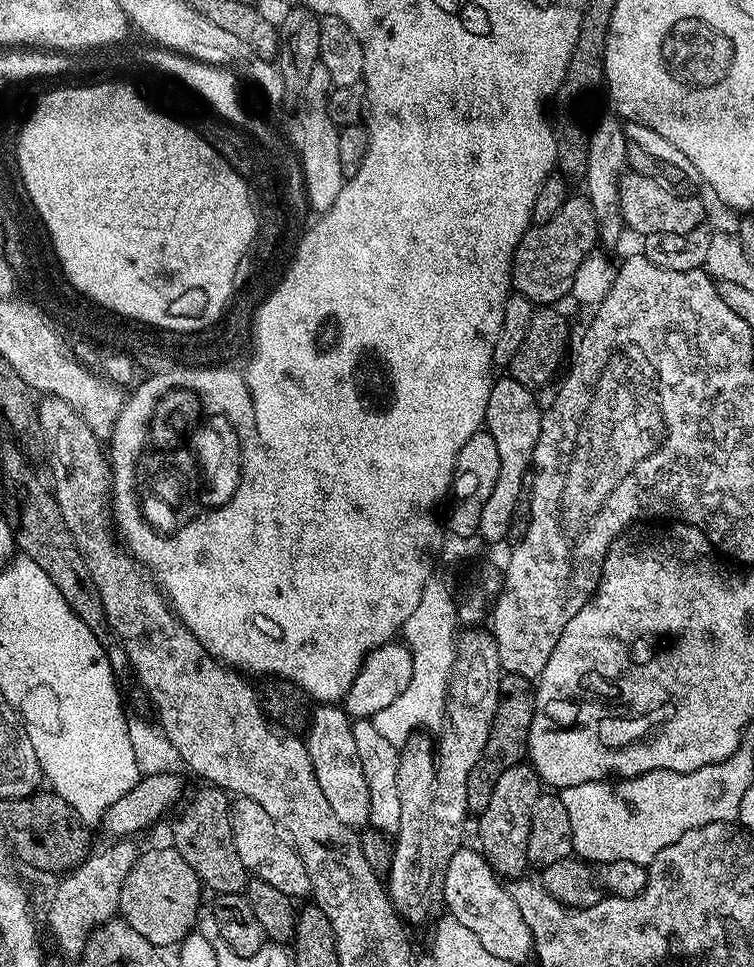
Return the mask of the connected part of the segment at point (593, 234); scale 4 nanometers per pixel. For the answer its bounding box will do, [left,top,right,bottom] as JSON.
[510,195,598,306]

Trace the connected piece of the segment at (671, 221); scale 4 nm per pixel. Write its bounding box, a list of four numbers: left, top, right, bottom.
[620,170,704,236]

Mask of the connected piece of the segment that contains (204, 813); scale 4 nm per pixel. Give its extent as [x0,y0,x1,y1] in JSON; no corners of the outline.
[172,786,250,893]

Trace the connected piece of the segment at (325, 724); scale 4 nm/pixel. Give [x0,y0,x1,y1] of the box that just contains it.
[306,702,370,830]

